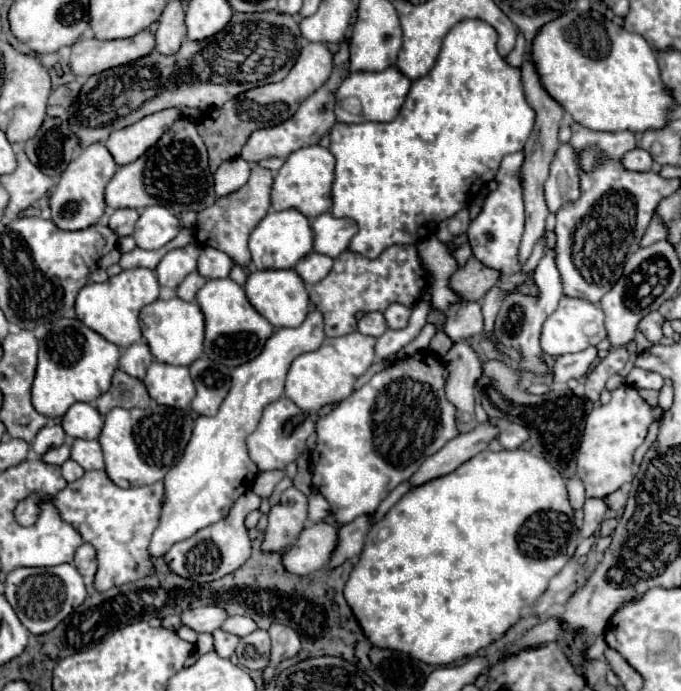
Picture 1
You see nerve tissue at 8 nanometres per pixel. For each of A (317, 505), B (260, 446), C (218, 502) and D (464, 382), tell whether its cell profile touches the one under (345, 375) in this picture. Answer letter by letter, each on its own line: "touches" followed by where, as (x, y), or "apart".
A: apart
B: touches (298, 405)
C: touches (294, 359)
D: apart

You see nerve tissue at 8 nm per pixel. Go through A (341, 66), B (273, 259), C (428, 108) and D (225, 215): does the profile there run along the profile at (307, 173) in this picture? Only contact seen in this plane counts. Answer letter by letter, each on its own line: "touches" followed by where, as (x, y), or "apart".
A: touches (300, 148)
B: touches (293, 208)
C: touches (334, 176)
D: touches (270, 191)

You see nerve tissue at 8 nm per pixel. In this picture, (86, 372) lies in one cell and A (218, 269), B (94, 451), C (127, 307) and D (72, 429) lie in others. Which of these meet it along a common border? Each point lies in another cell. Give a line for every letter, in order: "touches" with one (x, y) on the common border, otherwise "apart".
A: apart
B: apart
C: touches (97, 332)
D: touches (77, 402)

